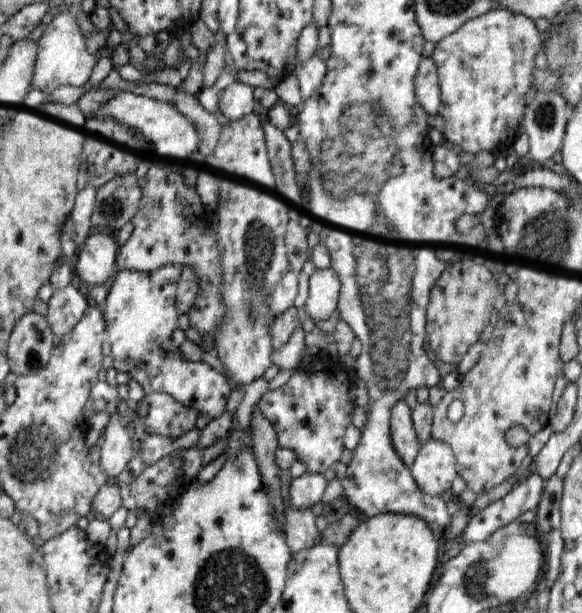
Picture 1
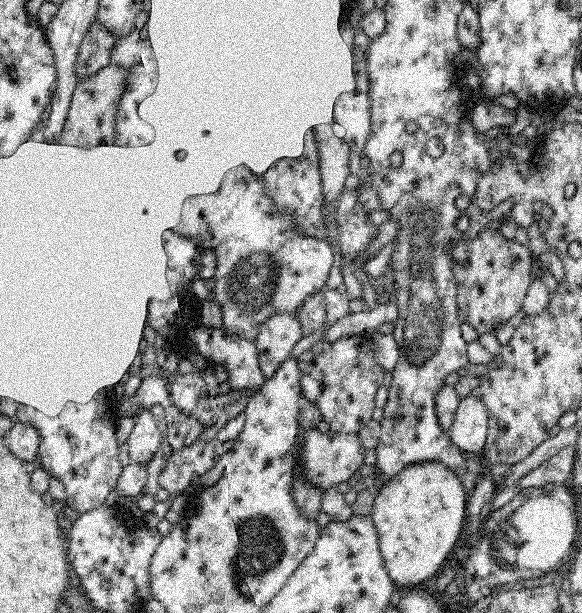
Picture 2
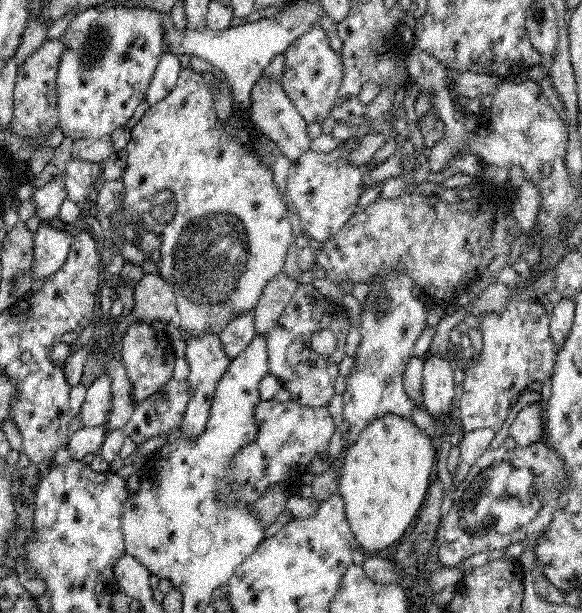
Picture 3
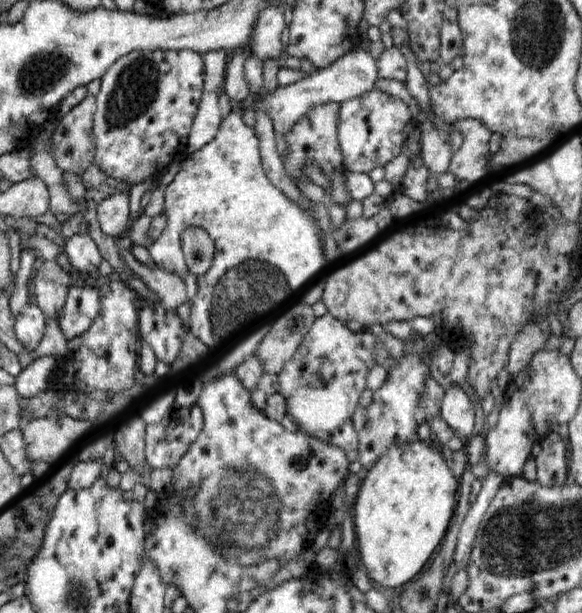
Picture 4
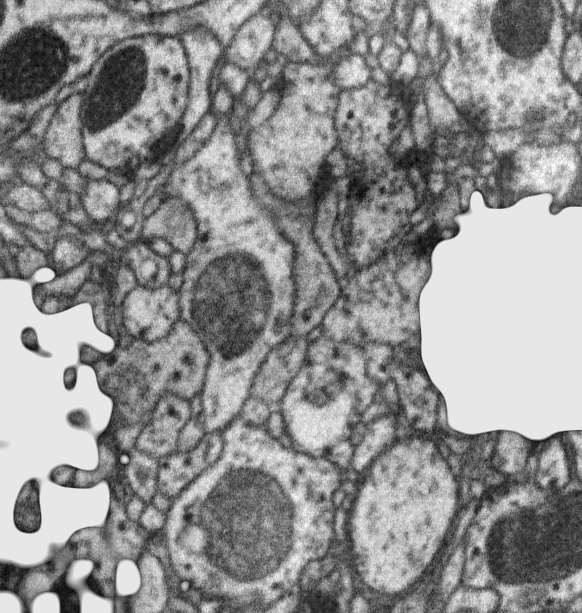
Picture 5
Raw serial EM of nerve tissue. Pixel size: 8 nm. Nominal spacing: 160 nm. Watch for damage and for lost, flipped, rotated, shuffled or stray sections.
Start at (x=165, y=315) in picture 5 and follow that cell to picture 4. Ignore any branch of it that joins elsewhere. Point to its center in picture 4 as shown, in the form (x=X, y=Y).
(x=164, y=331)

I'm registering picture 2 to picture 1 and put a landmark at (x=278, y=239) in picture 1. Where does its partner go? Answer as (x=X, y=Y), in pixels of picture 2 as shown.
(x=321, y=205)

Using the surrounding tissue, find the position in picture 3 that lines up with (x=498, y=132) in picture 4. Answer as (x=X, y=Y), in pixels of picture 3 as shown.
(x=446, y=70)

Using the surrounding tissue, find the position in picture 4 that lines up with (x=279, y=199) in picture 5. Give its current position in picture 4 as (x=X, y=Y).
(x=287, y=212)

